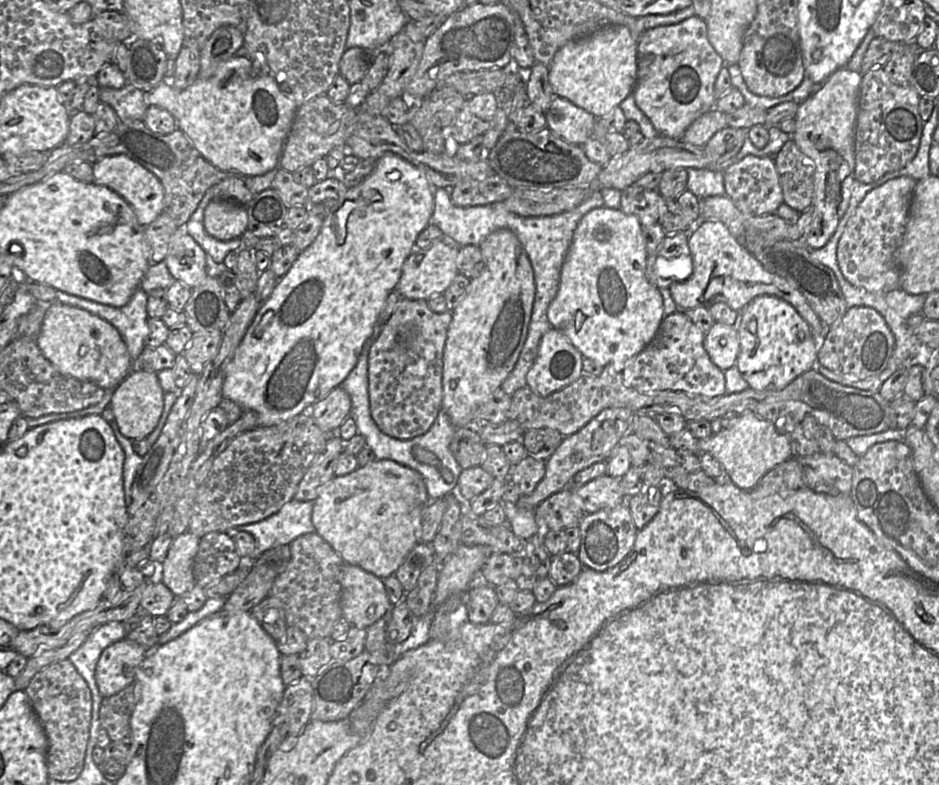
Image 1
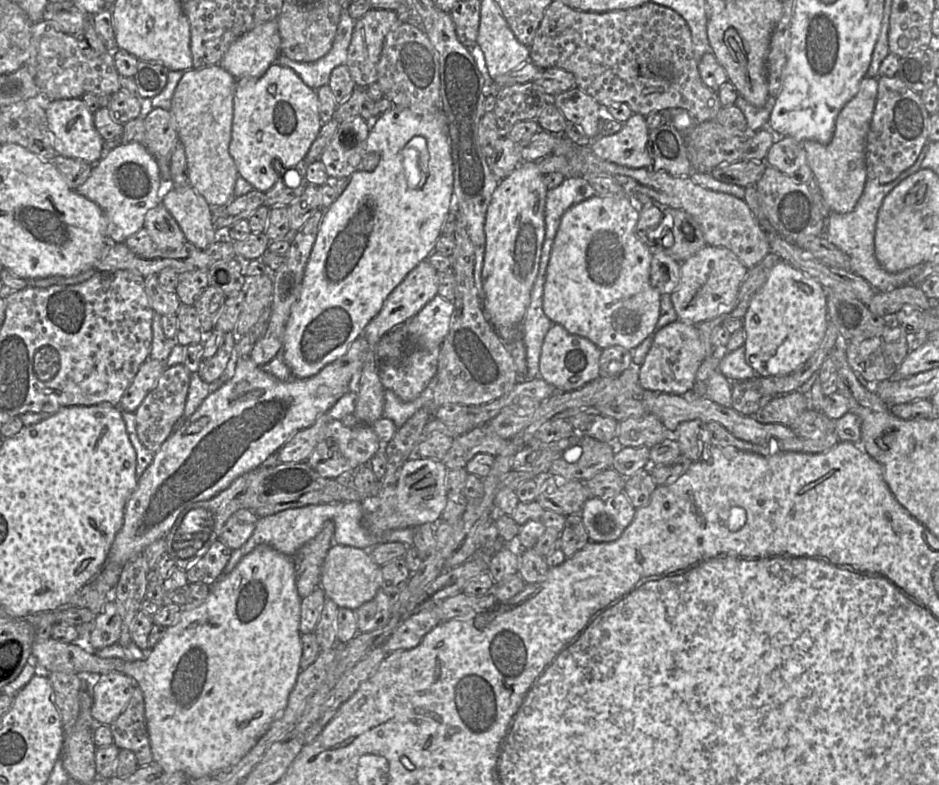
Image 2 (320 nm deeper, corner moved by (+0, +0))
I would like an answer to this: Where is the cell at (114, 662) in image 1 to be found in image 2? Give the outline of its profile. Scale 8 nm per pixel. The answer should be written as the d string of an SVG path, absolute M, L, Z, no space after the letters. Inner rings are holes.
M110 673L97 676L92 682L91 714L94 720L99 724L110 726L126 709L135 687L134 680L125 674Z

